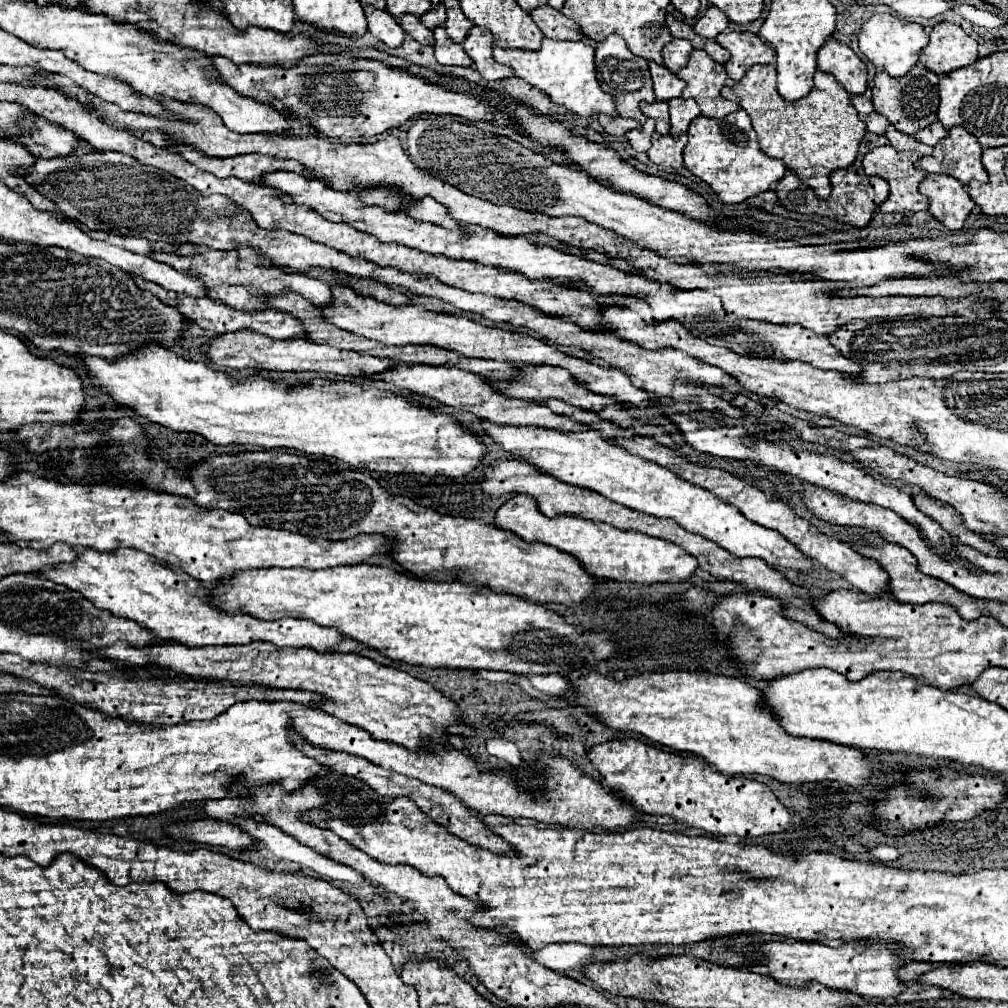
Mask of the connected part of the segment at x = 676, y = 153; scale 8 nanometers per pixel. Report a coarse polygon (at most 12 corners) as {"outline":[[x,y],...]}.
{"outline":[[686,134],[656,136],[648,158],[660,166],[682,166]]}

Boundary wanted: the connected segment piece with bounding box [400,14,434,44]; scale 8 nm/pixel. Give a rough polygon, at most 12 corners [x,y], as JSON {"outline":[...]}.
{"outline":[[414,14],[400,24],[420,44],[434,44],[434,34]]}

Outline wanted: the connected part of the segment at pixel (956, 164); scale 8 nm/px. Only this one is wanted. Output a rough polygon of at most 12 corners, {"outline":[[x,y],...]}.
{"outline":[[962,126],[920,158],[928,174],[988,182],[982,146]]}

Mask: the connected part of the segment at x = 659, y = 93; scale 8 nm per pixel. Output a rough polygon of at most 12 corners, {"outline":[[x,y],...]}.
{"outline":[[650,62],[656,100],[682,94],[686,82]]}

